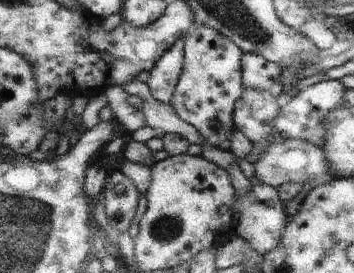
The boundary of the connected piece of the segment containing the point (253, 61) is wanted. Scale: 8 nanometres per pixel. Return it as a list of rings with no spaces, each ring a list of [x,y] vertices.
[[[244,53],[242,60],[245,88],[269,91],[278,98],[284,90],[282,68],[259,53]]]

